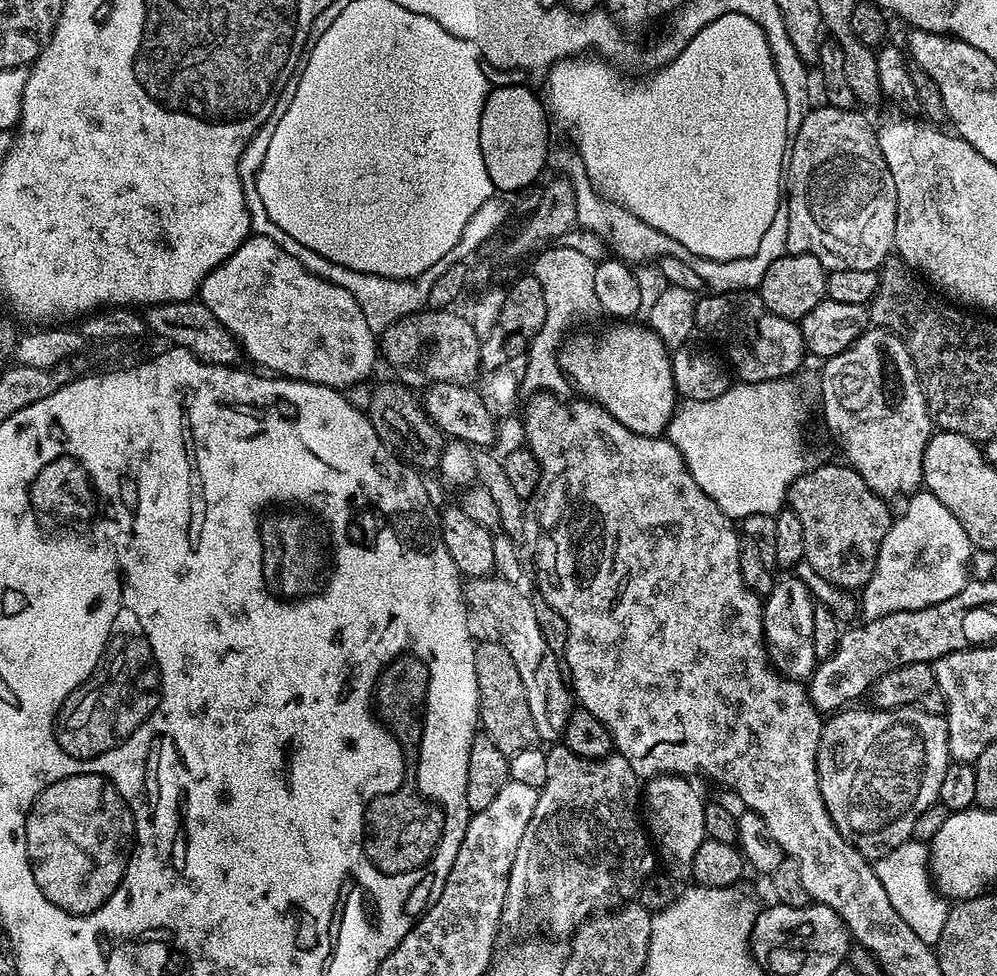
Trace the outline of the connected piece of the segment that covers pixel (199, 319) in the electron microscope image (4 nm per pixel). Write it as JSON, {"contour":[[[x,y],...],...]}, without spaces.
{"contour":[[[199,299],[150,304],[143,309],[142,315],[147,324],[147,331],[152,336],[161,336],[162,339],[169,340],[169,345],[193,352],[199,360],[204,360],[208,364],[229,366],[241,363],[242,349],[239,340],[224,329],[218,318],[214,318],[214,314],[210,314],[208,307],[200,303]]]}

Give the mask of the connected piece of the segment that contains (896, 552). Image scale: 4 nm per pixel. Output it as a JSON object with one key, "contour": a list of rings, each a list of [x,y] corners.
{"contour":[[[927,490],[917,491],[905,504],[904,513],[893,519],[886,538],[882,538],[874,574],[859,593],[865,621],[882,619],[895,611],[932,607],[953,598],[970,581],[968,563],[974,549],[962,522]]]}

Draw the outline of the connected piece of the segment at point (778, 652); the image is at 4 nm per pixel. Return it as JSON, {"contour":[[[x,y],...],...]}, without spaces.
{"contour":[[[799,578],[777,579],[773,590],[763,601],[764,638],[770,663],[789,680],[807,681],[818,661],[814,654],[814,612],[816,604],[811,589]]]}

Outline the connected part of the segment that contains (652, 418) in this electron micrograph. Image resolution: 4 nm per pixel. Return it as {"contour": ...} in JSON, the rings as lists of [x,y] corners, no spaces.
{"contour":[[[616,322],[613,328],[602,333],[594,342],[580,336],[576,342],[569,341],[558,353],[560,369],[577,388],[581,397],[595,402],[609,412],[622,426],[639,436],[660,436],[678,407],[678,393],[674,386],[670,350],[658,338],[658,334],[640,322]]]}

